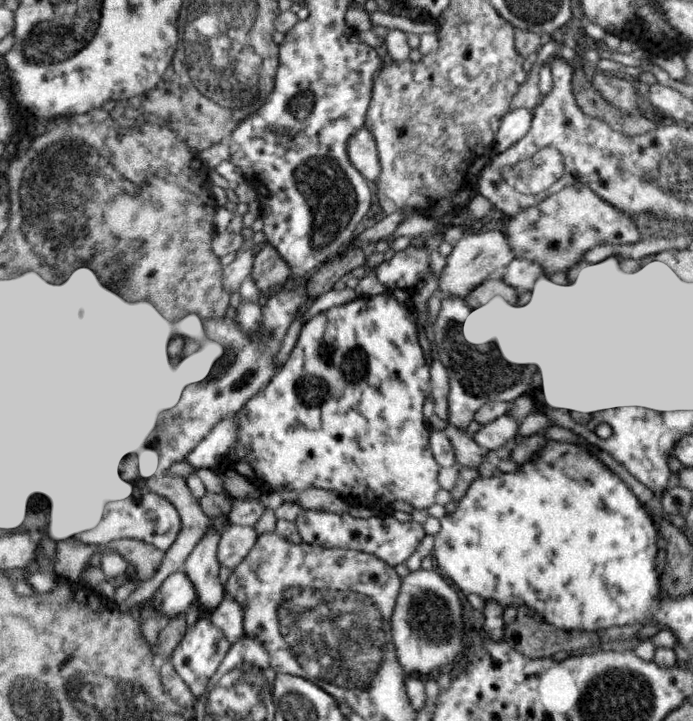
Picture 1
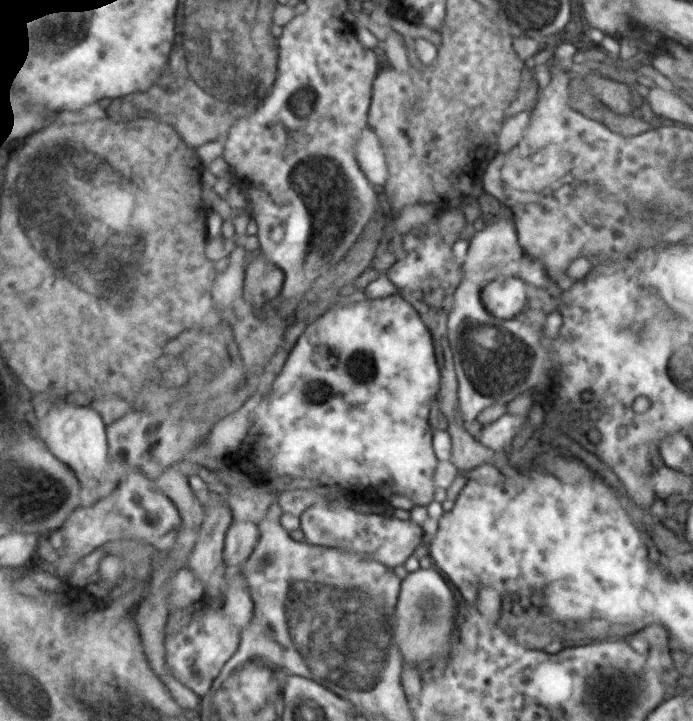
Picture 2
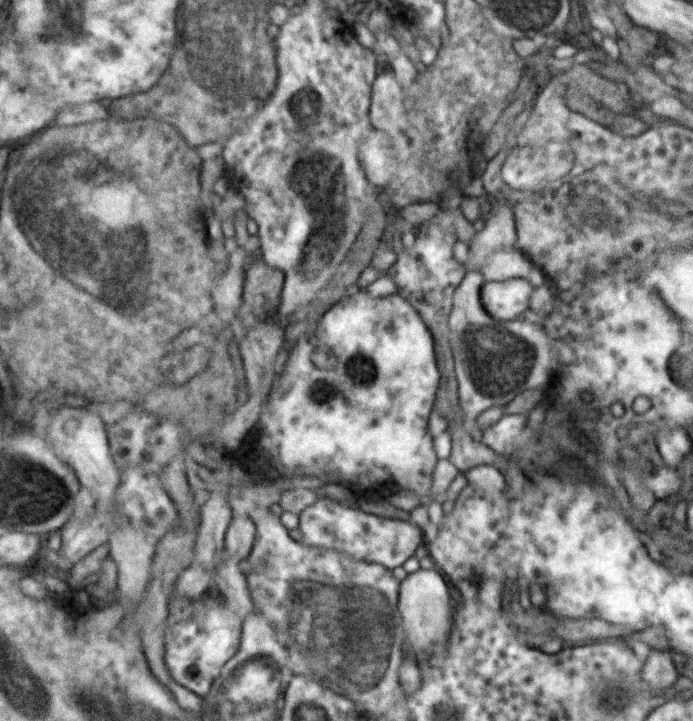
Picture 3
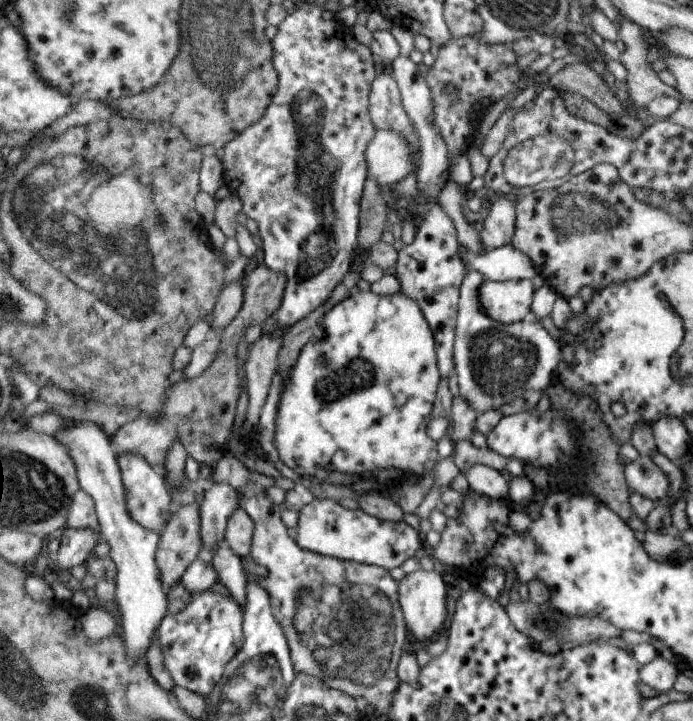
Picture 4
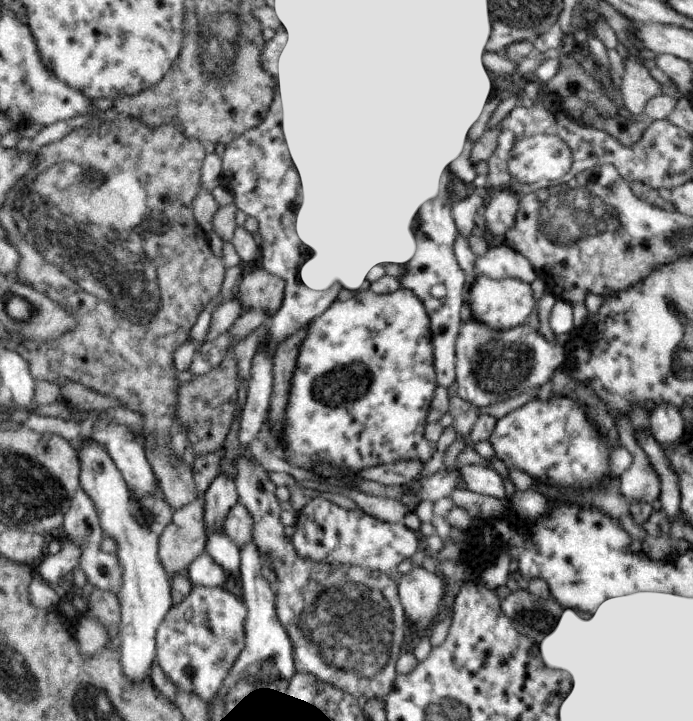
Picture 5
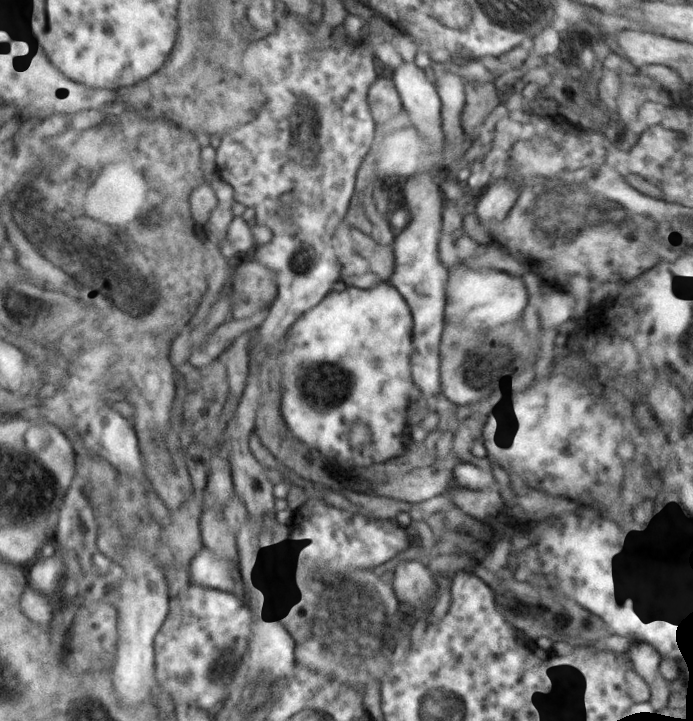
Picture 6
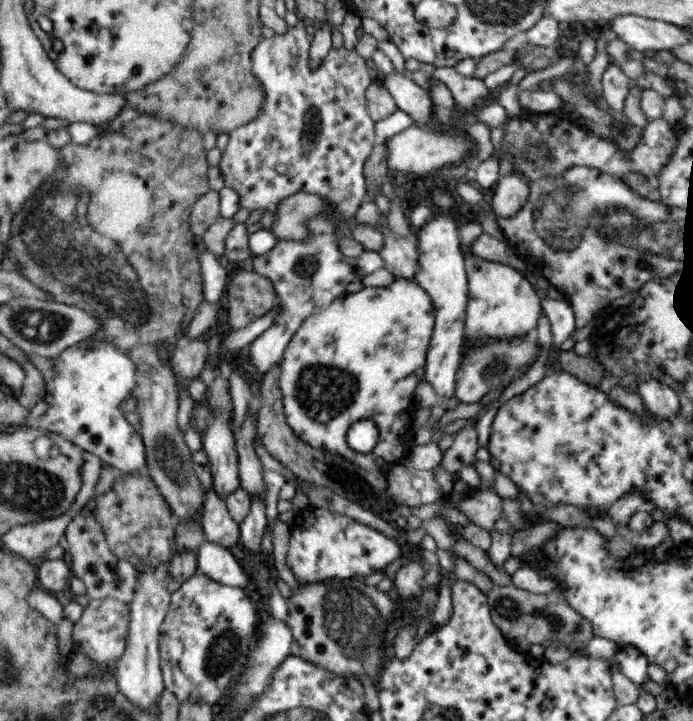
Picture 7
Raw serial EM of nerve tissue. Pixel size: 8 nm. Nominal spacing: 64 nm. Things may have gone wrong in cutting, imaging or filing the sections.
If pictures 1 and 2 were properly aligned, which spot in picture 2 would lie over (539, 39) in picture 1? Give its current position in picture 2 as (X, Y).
(537, 44)

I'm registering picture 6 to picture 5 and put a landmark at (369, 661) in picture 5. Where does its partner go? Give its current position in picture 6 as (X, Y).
(366, 655)

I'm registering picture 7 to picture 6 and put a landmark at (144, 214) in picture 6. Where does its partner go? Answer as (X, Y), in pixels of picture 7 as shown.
(145, 224)

